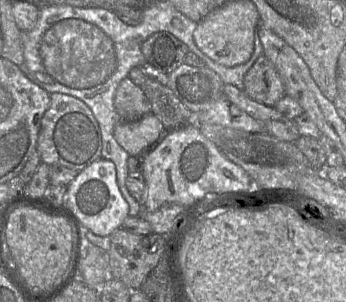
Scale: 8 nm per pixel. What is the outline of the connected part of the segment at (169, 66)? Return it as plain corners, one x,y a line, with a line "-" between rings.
168,32
152,34
141,46
145,61
169,74
184,63
189,48

